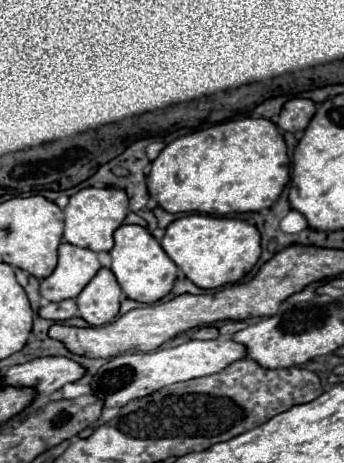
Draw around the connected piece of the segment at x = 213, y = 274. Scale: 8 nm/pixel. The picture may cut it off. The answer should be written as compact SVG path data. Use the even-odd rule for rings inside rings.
M193 213L169 223L161 247L197 287L217 289L225 283L239 281L251 271L261 255L261 237L257 227L243 219Z

